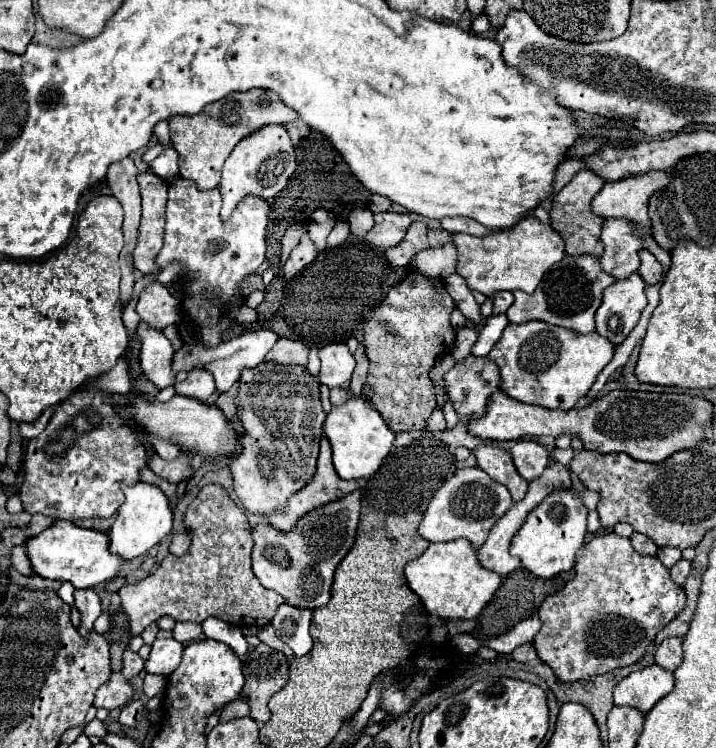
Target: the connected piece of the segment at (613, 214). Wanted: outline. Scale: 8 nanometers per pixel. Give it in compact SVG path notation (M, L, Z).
M647 172L625 178L623 182L605 184L599 196L593 198L593 212L603 218L627 218L651 230L647 222L647 204L655 190L667 186L667 180L671 180L669 172Z

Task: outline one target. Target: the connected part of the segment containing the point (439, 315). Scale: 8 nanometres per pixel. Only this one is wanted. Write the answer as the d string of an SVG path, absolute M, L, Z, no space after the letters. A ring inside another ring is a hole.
M421 272L407 274L389 288L375 314L363 324L363 346L369 358L367 386L371 386L371 406L383 412L389 428L397 432L425 430L431 412L437 406L429 370L439 356L451 352L455 330L449 322L455 302L445 290L441 278L427 278Z

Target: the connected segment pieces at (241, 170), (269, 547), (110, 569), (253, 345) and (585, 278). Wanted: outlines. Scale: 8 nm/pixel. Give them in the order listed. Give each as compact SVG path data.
M271 124L271 126L265 126L257 132L253 132L247 138L243 138L233 148L233 152L229 154L229 158L223 166L223 176L221 176L221 184L219 184L219 190L223 196L223 208L221 208L223 220L231 218L233 208L237 208L237 204L245 196L259 196L261 200L269 200L275 194L279 194L287 186L289 176L295 172L295 166L297 166L295 148L283 126Z
M355 490L339 500L333 500L333 504L325 504L323 508L315 508L315 512L307 512L307 516L303 516L303 520L299 520L299 524L295 524L295 528L289 532L281 532L267 522L255 524L251 528L253 574L265 588L279 592L289 606L315 610L315 606L327 604L331 598L335 568L355 542L359 510L361 494Z
M55 520L45 532L27 540L27 556L35 574L49 580L71 582L75 588L93 588L105 580L115 578L115 572L125 566L125 560L109 552L107 534L79 528L69 520Z
M261 328L255 332L245 332L243 336L237 336L233 340L227 340L223 344L217 344L215 348L205 348L201 344L185 344L181 350L175 352L175 362L173 362L173 370L185 370L191 372L193 368L201 368L213 374L215 378L215 386L219 392L227 392L237 380L243 368L255 368L259 362L265 360L267 352L275 346L275 342L279 340L279 336L273 330Z
M565 256L555 264L541 280L533 294L515 290L515 302L507 310L511 324L523 324L529 320L543 320L555 326L575 330L579 334L589 334L595 330L595 310L601 306L601 294L611 286L615 278L601 268L597 268L597 258L593 256Z

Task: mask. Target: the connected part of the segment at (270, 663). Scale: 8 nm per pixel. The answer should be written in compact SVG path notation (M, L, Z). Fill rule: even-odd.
M261 642L261 644L249 654L249 658L245 660L243 672L245 672L245 678L247 678L247 682L245 682L245 686L243 686L243 696L247 696L247 702L249 702L249 706L251 706L251 714L249 714L249 716L251 716L253 720L257 720L257 722L267 722L269 716L271 716L269 706L267 706L269 698L271 698L277 690L281 690L281 688L287 684L287 658L285 658L281 652L269 648L267 644Z

